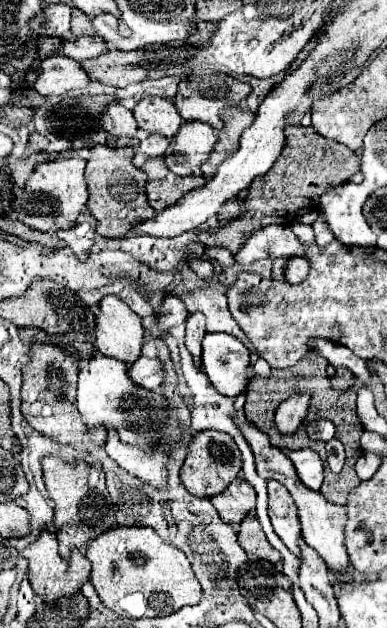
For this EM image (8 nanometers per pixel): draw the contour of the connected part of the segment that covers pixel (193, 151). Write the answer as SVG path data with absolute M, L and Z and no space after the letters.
M183 122L165 152L165 164L175 174L193 174L211 154L217 132L203 122Z

